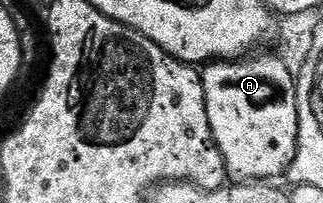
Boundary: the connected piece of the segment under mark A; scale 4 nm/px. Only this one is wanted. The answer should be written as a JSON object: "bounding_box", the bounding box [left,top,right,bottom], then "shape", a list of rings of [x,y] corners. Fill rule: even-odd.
{"bounding_box":[202,56,297,181],"shape":[[[263,56],[260,60],[249,60],[251,58],[238,58],[226,62],[211,62],[202,69],[203,89],[205,90],[205,110],[209,114],[209,126],[213,130],[213,138],[221,150],[221,154],[227,163],[227,175],[238,178],[240,181],[270,181],[271,176],[282,177],[287,168],[293,162],[297,154],[297,94],[295,93],[295,78],[286,69],[283,59],[274,56]]]}

